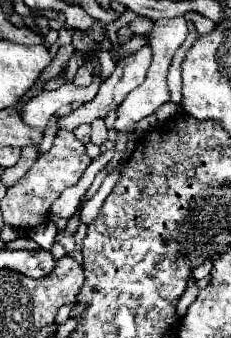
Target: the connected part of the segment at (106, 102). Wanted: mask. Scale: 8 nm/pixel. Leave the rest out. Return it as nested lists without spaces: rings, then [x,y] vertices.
[[[149,45],[141,47],[131,57],[119,61],[115,71],[111,73],[111,77],[101,83],[97,97],[85,105],[81,105],[67,117],[61,117],[59,127],[73,131],[81,123],[91,123],[97,117],[105,117],[109,113],[109,109],[117,107],[127,97],[129,91],[133,91],[137,85],[143,83],[149,63],[151,63],[151,47]]]

